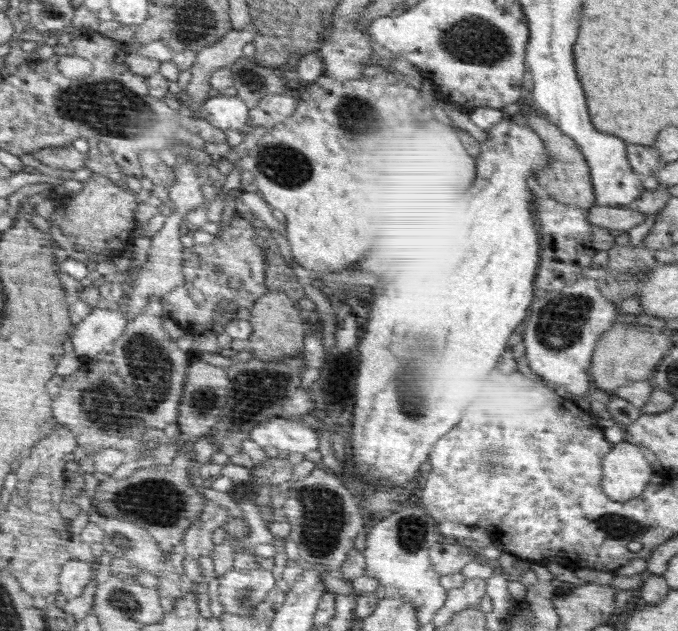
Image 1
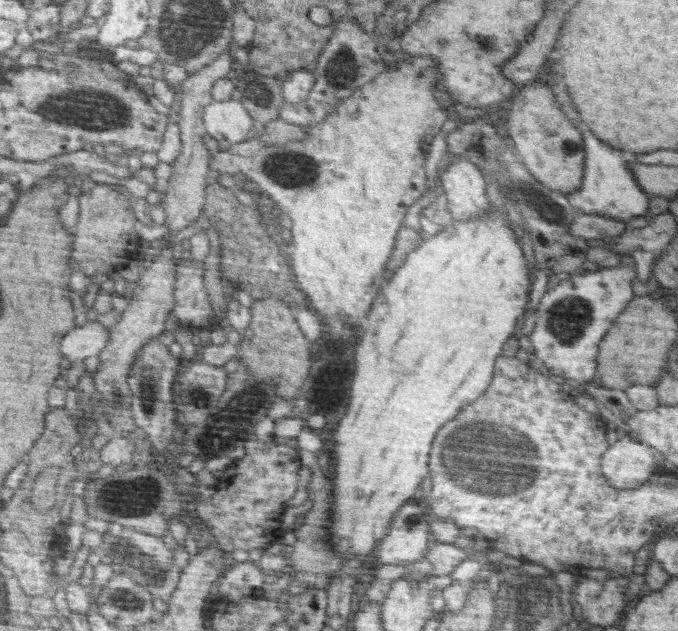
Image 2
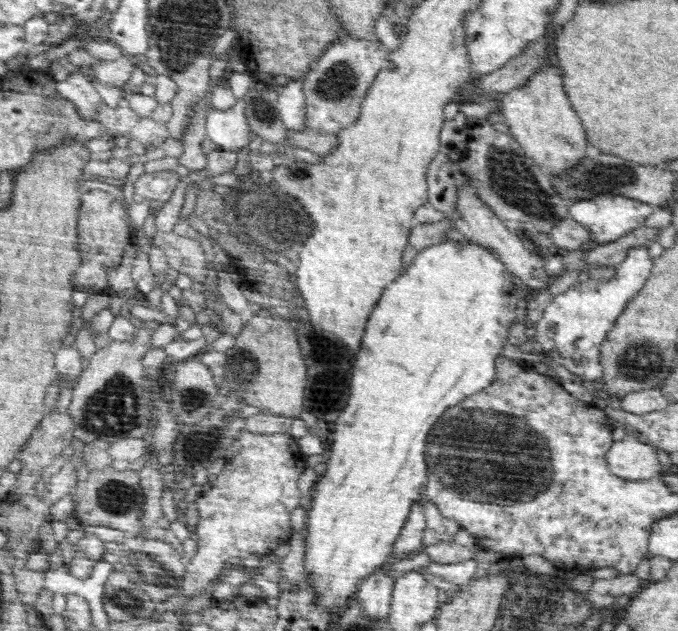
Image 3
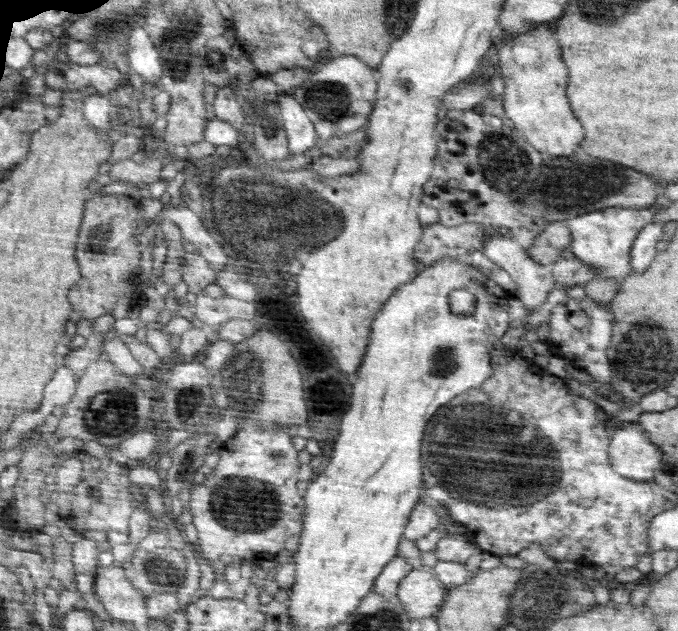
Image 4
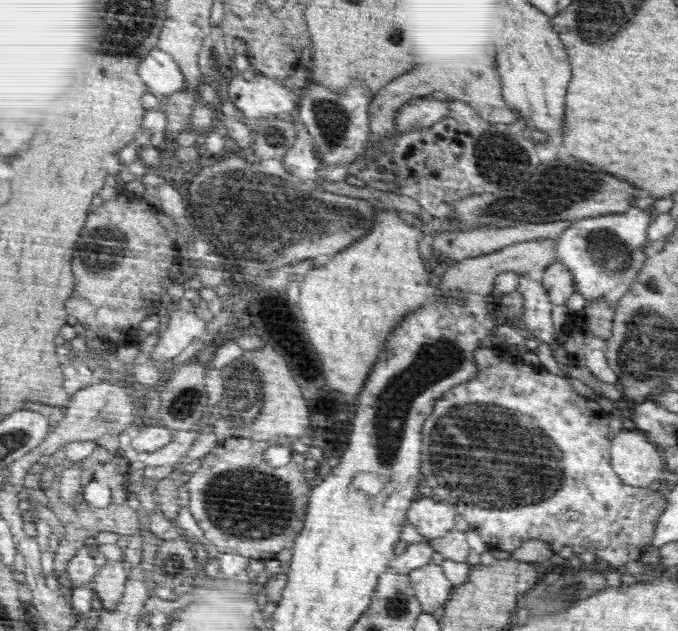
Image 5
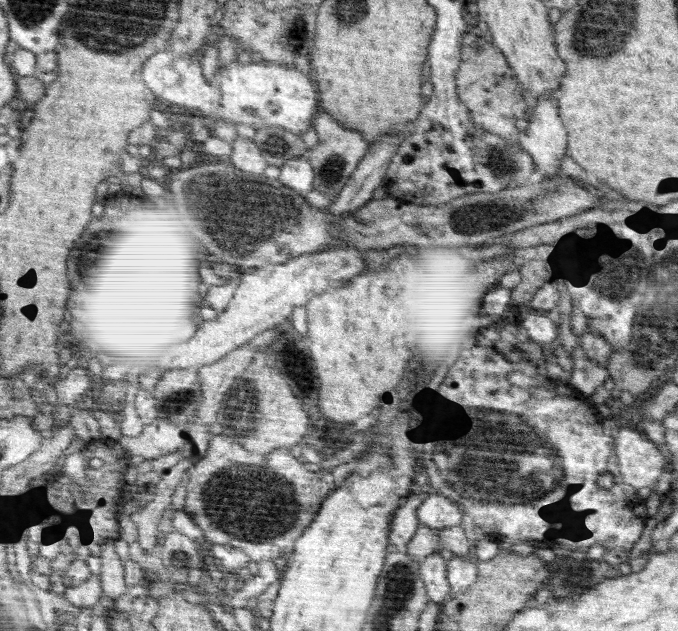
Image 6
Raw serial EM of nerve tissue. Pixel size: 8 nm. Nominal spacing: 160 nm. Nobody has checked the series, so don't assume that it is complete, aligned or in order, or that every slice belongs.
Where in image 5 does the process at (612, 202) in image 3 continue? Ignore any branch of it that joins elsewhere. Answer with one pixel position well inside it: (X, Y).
(606, 254)

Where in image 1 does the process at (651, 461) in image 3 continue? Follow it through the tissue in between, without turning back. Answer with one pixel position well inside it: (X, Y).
(626, 474)

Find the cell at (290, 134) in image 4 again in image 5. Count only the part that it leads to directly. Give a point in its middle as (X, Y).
(301, 164)

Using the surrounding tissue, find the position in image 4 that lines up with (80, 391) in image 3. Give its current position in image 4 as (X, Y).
(80, 391)

